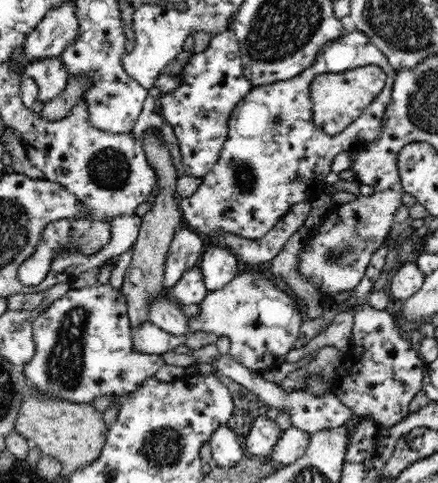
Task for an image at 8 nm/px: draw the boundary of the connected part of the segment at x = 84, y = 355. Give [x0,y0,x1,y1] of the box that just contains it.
[22,283,165,404]

